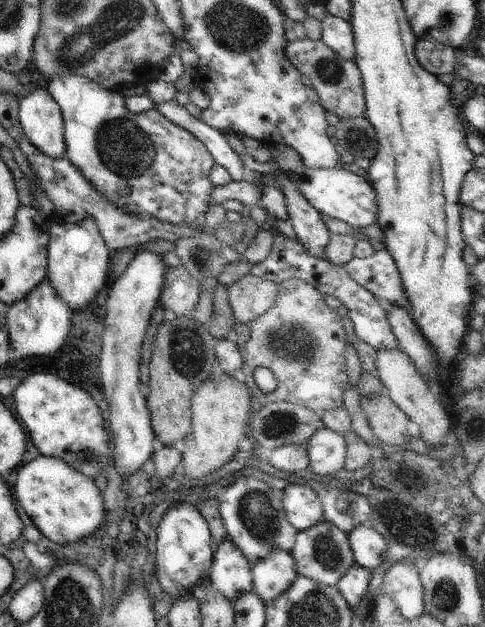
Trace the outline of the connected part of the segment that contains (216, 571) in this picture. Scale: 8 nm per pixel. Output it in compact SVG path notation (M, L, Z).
M225 538L225 542L214 548L208 574L209 586L233 603L239 596L253 590L251 569L247 556L243 556L243 552L229 538Z

